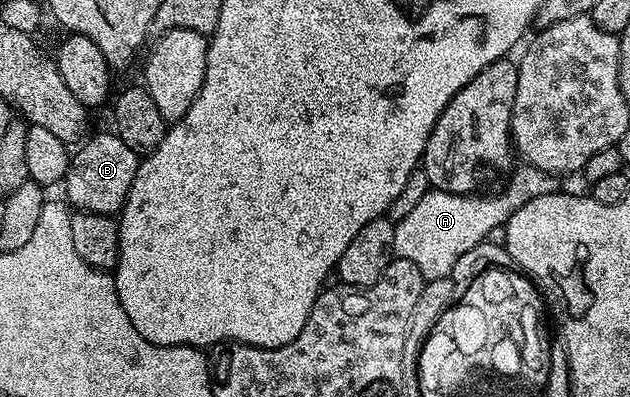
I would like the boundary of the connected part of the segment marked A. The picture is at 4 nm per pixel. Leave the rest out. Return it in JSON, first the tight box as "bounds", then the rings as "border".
{"bounds":[394,163,556,282],"border":[[[528,163],[520,166],[520,169],[518,166],[506,178],[508,181],[503,193],[495,193],[492,197],[428,188],[427,194],[403,218],[398,218],[394,222],[394,256],[413,262],[417,266],[417,271],[421,271],[424,282],[442,277],[450,278],[454,265],[461,255],[486,242],[494,229],[502,230],[510,217],[518,209],[525,207],[525,203],[529,203],[529,199],[537,199],[541,195],[556,192],[556,178],[552,174]]]}

